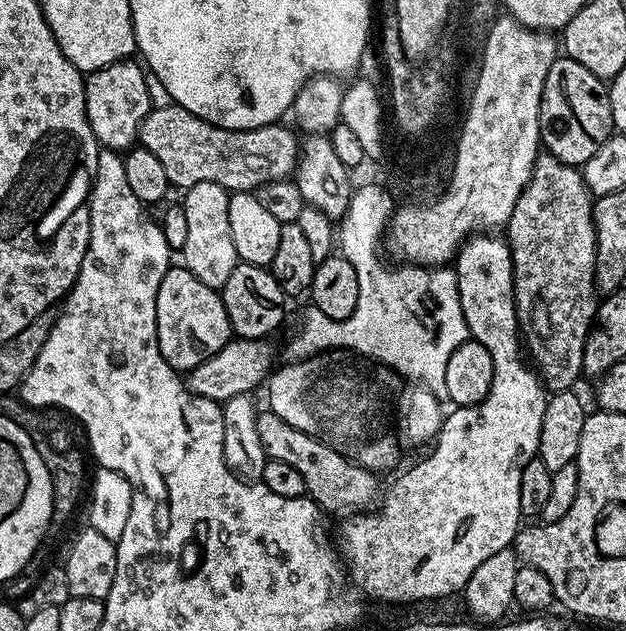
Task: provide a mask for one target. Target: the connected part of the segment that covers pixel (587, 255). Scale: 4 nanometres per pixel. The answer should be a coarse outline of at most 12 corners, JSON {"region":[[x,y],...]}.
{"region":[[538,154],[507,224],[542,383],[583,375],[599,302],[594,196]]}

